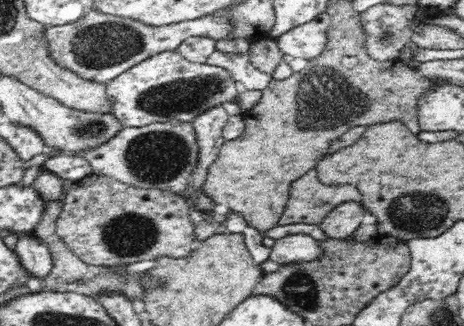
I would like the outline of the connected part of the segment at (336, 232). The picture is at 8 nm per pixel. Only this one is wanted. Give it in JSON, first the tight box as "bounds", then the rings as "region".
{"bounds":[320,201,366,240],"region":[[[345,201],[329,211],[321,221],[320,228],[335,240],[344,240],[351,236],[366,218],[362,206],[356,201]]]}

